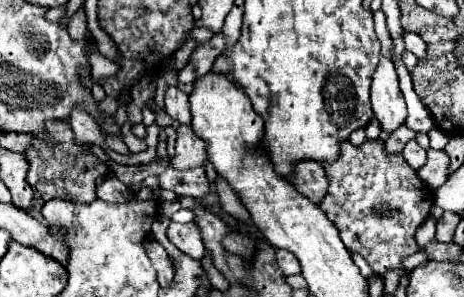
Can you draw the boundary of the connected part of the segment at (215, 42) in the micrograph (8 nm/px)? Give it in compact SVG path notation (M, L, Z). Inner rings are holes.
M214 35L210 43L198 43L196 51L190 57L190 63L196 67L196 75L198 77L206 75L212 69L214 61L224 53L224 49L226 49L226 37L222 35Z

